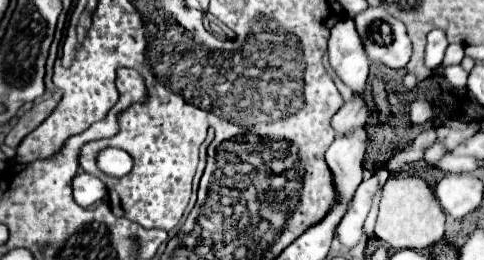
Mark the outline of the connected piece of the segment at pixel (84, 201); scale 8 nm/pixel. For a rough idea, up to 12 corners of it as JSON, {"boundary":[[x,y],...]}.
{"boundary":[[87,172],[73,178],[73,198],[87,208],[107,194],[105,184]]}

